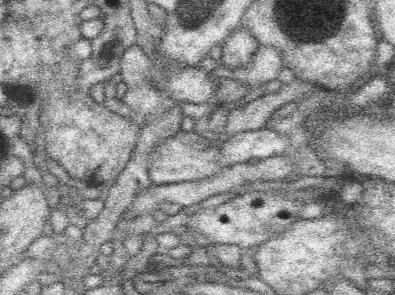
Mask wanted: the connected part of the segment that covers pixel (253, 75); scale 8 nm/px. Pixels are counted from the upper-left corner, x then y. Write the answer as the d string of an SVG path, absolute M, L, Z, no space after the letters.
M261 46L244 68L231 70L218 65L210 74L214 78L230 78L252 89L260 89L262 85L275 80L282 68L282 56L278 49Z

